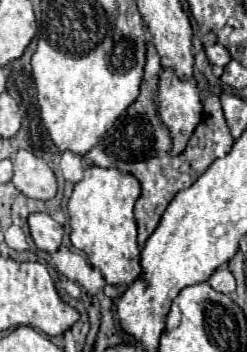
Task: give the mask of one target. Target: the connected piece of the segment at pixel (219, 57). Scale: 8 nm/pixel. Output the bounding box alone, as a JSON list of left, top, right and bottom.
[205,44,231,66]

